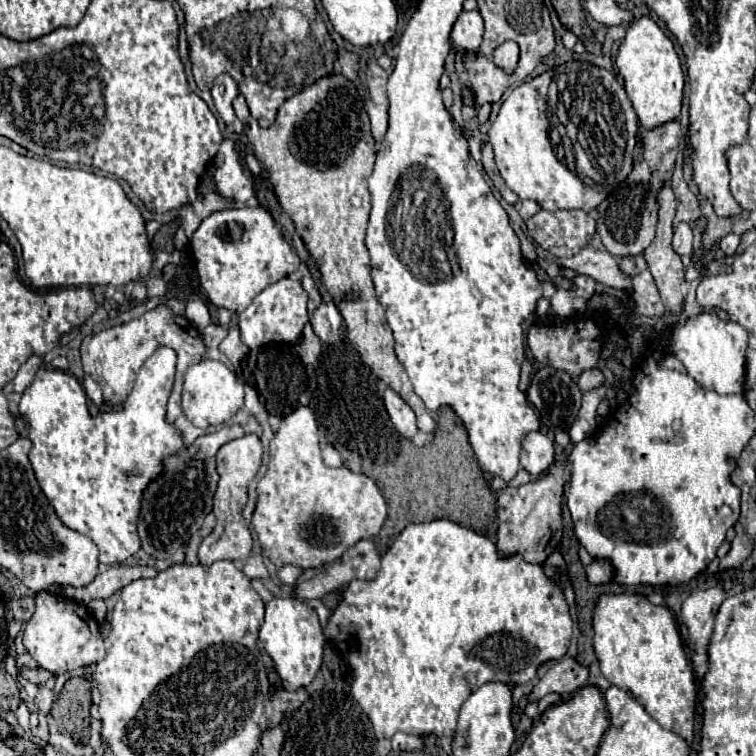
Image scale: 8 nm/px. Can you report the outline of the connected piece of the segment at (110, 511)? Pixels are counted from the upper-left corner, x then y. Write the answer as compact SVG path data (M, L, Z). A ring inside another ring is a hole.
M159 345L139 369L135 387L123 403L123 409L99 413L95 419L87 411L87 397L81 383L67 371L41 367L35 375L35 381L21 395L19 413L29 423L29 439L33 441L29 461L33 465L37 483L63 525L87 535L99 547L99 561L105 565L119 565L141 549L137 517L143 489L161 473L161 459L185 447L175 425L165 421L165 405L175 379L175 361L175 351Z

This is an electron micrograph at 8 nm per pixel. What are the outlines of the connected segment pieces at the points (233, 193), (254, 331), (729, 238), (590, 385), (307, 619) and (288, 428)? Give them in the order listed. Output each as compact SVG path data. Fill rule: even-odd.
M223 153L215 157L215 187L217 195L229 201L246 203L255 196L254 184L245 175L241 161L225 161Z
M285 277L269 287L265 287L253 303L239 315L239 329L241 329L241 341L257 349L261 345L283 341L283 343L297 343L303 331L303 325L309 321L307 313L307 293L303 291L301 283L297 279Z
M733 233L725 235L725 237L719 241L719 245L721 245L721 249L725 251L725 255L735 255L735 251L737 251L737 247L739 247L739 235L733 235Z
M589 369L589 371L583 371L579 381L577 381L579 389L585 393L589 389L595 389L597 385L603 385L603 373L599 369Z
M297 597L287 599L271 599L265 605L265 623L259 631L259 649L267 651L277 665L277 673L283 679L283 685L289 691L297 691L309 685L323 663L323 629L319 625L317 613L313 607L305 605Z
M299 407L299 411L295 409L293 415L287 415L283 419L279 431L275 433L275 439L271 441L269 455L271 455L271 461L269 461L267 473L263 475L257 487L259 499L257 499L257 509L253 515L253 527L259 535L263 553L267 553L267 557L277 567L283 567L283 565L297 565L301 569L321 567L339 559L357 541L377 537L387 515L387 505L379 487L375 485L373 479L369 479L363 473L353 473L347 467L331 469L323 463L319 437L317 437L317 421L313 411L309 411L309 407ZM315 521L317 521L317 541L321 541L321 545L333 545L333 529L335 529L335 535L339 537L339 543L335 547L319 547L313 541L311 533L313 533Z

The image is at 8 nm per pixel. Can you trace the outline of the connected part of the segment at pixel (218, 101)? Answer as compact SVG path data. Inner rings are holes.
M219 75L211 87L211 95L215 101L215 109L219 111L221 119L225 121L225 127L231 129L231 133L241 133L243 131L243 123L237 119L235 111L233 111L233 99L239 95L239 87L237 81L233 81L233 77L229 75Z

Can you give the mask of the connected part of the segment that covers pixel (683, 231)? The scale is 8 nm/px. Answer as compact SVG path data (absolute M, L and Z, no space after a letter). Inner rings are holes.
M679 223L675 227L675 235L673 235L673 249L679 255L691 255L693 253L693 231L687 223Z

